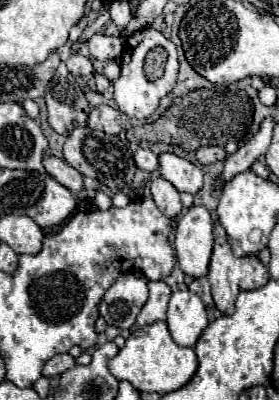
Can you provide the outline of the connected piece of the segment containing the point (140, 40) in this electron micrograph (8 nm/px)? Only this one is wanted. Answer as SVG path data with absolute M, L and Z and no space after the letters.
M143 28L139 32L135 32L133 36L129 36L125 40L125 46L123 46L123 56L121 56L121 76L113 82L113 98L119 106L121 112L125 112L129 118L149 118L157 106L159 106L159 100L169 94L173 90L171 84L175 84L175 74L165 74L157 80L147 80L145 76L145 56L149 54L151 48L165 48L167 54L171 54L171 58L175 58L177 50L175 50L175 44L169 42L161 32L157 32L155 28Z

